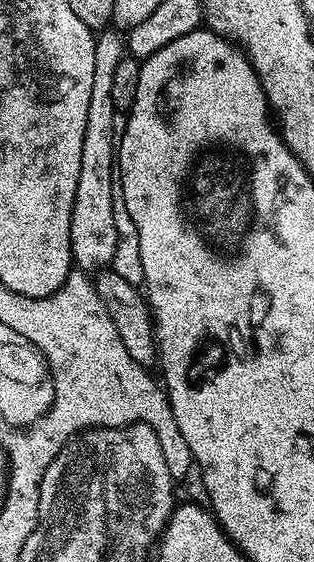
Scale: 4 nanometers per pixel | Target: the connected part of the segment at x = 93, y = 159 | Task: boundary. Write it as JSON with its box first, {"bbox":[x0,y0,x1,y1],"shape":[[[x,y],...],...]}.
{"bbox":[70,29,127,273],"shape":[[[102,29],[97,32],[96,70],[92,72],[92,97],[88,101],[88,125],[84,125],[84,149],[80,149],[80,181],[76,181],[76,197],[72,201],[70,222],[70,258],[82,273],[97,273],[109,268],[118,251],[116,211],[116,108],[112,101],[112,77],[116,65],[127,54],[123,32]]]}

